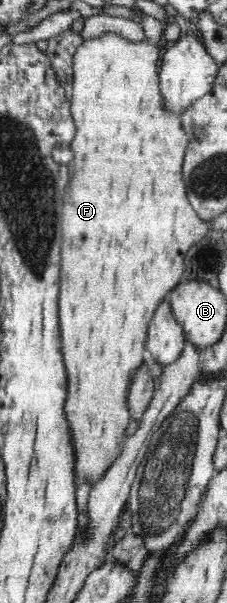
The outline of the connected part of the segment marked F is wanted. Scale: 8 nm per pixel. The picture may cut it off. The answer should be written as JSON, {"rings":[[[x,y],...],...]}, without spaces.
{"rings":[[[108,31],[97,37],[84,39],[76,49],[73,56],[74,77],[72,99],[69,102],[71,117],[73,118],[76,132],[71,140],[73,159],[67,164],[70,180],[63,200],[61,210],[61,272],[59,287],[59,326],[62,346],[62,356],[66,367],[68,390],[65,403],[65,412],[70,425],[72,445],[74,445],[74,478],[80,482],[89,480],[95,485],[101,476],[104,476],[107,467],[120,454],[123,440],[126,438],[124,431],[131,419],[128,413],[128,387],[131,374],[135,368],[147,359],[146,342],[148,340],[148,326],[154,317],[158,306],[165,300],[166,294],[176,288],[180,279],[186,275],[185,265],[188,252],[196,243],[210,232],[208,221],[202,220],[187,199],[185,182],[183,179],[183,162],[190,135],[182,127],[182,119],[178,113],[170,112],[164,107],[164,97],[160,93],[159,73],[157,72],[158,60],[161,59],[160,49],[157,45],[143,41],[130,41],[120,35]]]}

